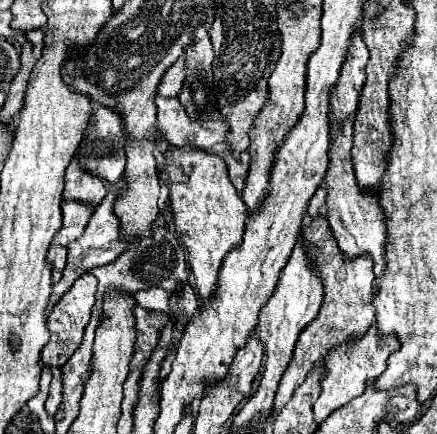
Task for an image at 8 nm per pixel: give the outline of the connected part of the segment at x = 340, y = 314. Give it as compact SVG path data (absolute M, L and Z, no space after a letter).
M314 217L312 221L308 221L308 225L304 227L304 239L306 239L306 251L310 251L312 263L324 281L324 303L320 307L318 317L300 333L288 369L284 371L278 383L274 411L278 411L290 401L294 389L306 379L306 375L312 371L318 359L326 357L332 347L340 343L348 343L352 335L366 333L368 327L374 323L374 295L378 287L376 287L376 277L372 273L370 255L358 255L358 259L346 259L346 255L338 251L338 243L334 243L334 235L330 235L330 225L326 217Z

